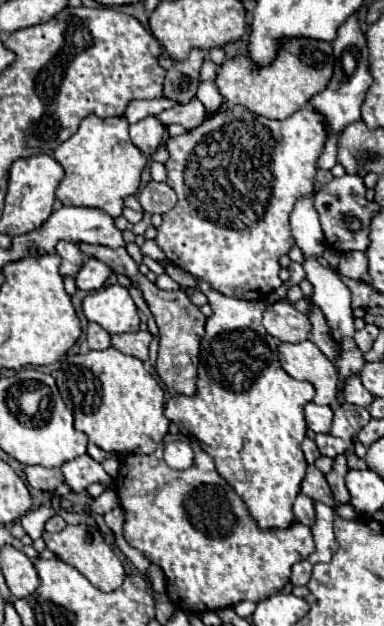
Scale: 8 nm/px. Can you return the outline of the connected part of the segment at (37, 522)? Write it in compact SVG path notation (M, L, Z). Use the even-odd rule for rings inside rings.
M40 505L38 509L28 511L28 513L20 519L20 523L22 523L24 531L26 531L32 539L38 539L38 537L42 537L42 533L44 533L44 523L46 523L50 517L54 517L56 513L58 513L58 511L56 511L52 505Z

